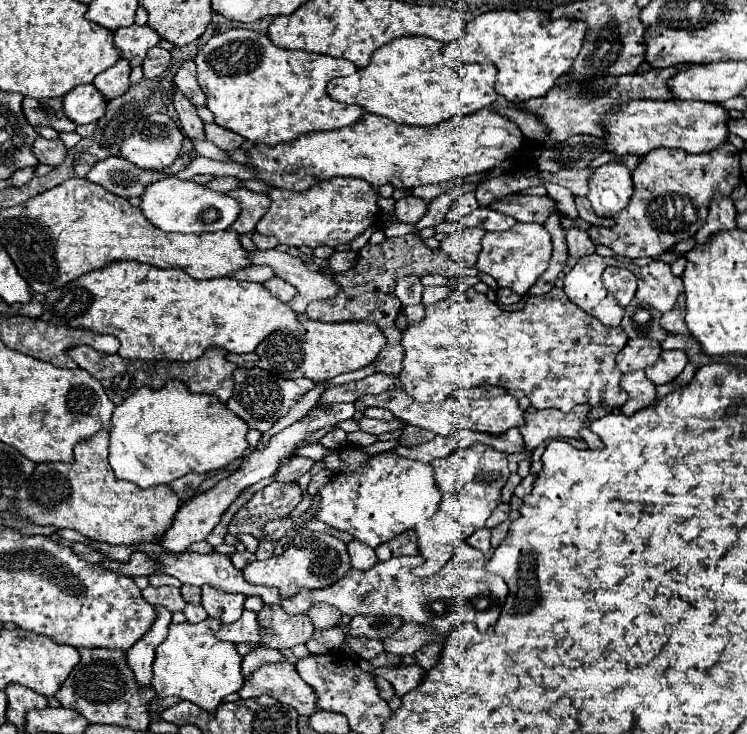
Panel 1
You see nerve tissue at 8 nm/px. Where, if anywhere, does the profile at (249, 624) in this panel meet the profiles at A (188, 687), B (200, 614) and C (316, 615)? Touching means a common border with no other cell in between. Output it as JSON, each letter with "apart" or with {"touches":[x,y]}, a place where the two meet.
{"A":{"touches":[220,639]},"B":"apart","C":"apart"}

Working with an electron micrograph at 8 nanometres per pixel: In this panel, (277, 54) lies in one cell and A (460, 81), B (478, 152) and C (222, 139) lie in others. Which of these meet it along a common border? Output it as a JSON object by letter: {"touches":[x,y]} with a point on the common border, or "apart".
{"A":{"touches":[340,101]},"B":{"touches":[310,132]},"C":{"touches":[230,130]}}

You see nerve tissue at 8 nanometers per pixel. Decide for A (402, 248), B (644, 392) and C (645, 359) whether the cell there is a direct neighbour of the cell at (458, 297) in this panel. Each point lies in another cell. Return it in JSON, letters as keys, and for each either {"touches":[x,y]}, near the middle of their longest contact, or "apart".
{"A":{"touches":[403,353]},"B":{"touches":[623,389]},"C":{"touches":[616,357]}}

